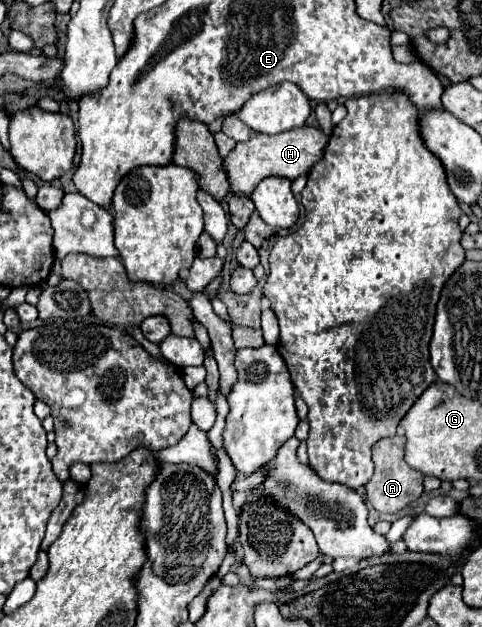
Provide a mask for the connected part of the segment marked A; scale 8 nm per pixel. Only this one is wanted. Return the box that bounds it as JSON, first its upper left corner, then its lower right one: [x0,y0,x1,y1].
[365,434,425,514]

